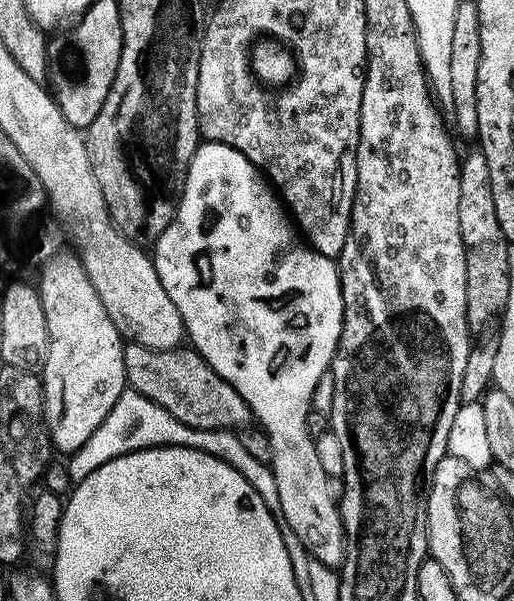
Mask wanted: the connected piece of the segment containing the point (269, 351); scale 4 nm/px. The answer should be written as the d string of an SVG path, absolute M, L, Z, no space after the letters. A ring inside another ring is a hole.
M202 141L199 142L196 153L190 162L190 168L186 174L186 185L182 188L182 198L178 200L178 214L168 225L168 229L160 236L158 242L153 244L152 258L154 268L158 270L160 281L172 297L172 305L182 318L182 326L188 339L191 339L193 350L203 355L244 397L244 401L250 407L250 414L264 430L270 434L270 456L269 462L272 464L272 470L276 477L276 489L280 489L280 509L284 509L284 518L288 525L292 525L292 533L304 541L304 545L310 550L311 556L318 559L326 567L337 568L341 564L342 557L346 553L346 530L342 527L342 513L339 504L334 503L328 487L332 484L331 476L326 474L324 465L320 465L318 456L318 445L315 436L312 434L308 420L312 410L311 399L317 382L320 381L322 374L328 371L334 358L334 351L338 348L338 338L342 332L342 286L338 280L338 268L335 260L324 257L313 247L307 245L300 238L287 208L284 206L281 198L272 190L271 184L260 174L257 167L250 163L236 148L229 147L226 143L219 141ZM282 287L290 287L290 311L282 311Z

